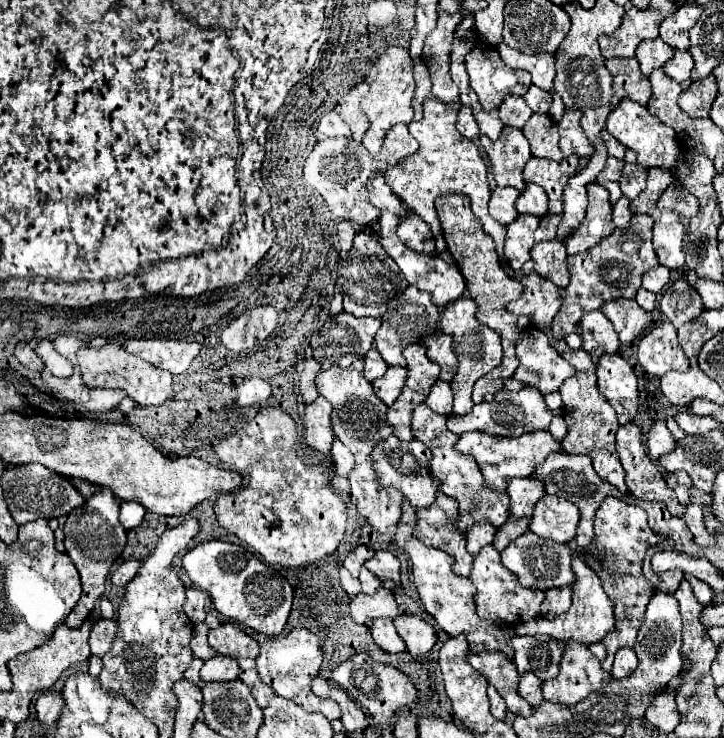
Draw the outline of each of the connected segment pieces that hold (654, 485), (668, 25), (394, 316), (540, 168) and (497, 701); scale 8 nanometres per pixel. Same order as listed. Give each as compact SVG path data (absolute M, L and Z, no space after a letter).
M633 422L619 426L617 452L627 472L627 488L635 498L641 496L643 500L657 500L657 492L673 492L665 484L663 470L645 452L641 428Z
M685 4L661 22L661 40L675 50L689 50L689 30L701 16L701 6Z
M407 286L405 292L391 300L387 306L387 312L381 316L381 328L375 334L375 346L381 352L381 356L385 358L385 362L389 366L405 366L405 358L403 358L403 350L409 344L419 342L423 336L427 336L429 332L433 332L437 328L439 322L439 310L437 306L431 302L431 296L427 292L421 292L419 288Z
M573 154L567 160L555 162L555 160L545 160L545 158L529 158L523 170L523 178L527 182L539 184L547 196L549 196L549 212L551 214L561 214L563 212L563 188L569 182L569 178L577 172L579 158Z
M489 686L489 700L491 700L491 714L493 714L495 718L505 720L505 712L507 712L505 700L499 696L499 692L497 692L493 686Z

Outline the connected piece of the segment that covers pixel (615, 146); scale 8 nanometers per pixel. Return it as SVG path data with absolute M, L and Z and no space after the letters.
M603 130L601 132L601 138L603 138L603 142L605 142L605 146L607 146L607 152L609 152L609 156L613 156L613 158L623 158L625 156L625 146L621 144L621 142L617 142L607 130Z

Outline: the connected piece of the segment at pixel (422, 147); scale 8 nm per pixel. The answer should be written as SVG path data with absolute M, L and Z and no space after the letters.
M427 98L423 102L423 110L425 110L423 120L409 124L409 132L417 138L419 150L415 154L407 156L405 160L401 160L399 164L395 164L393 168L389 168L385 172L385 182L403 202L407 202L409 208L413 208L429 224L435 238L439 238L443 232L439 218L437 218L435 200L441 194L451 194L451 192L467 194L471 198L475 216L483 222L485 230L493 236L493 240L497 244L497 254L503 260L503 244L505 244L507 228L503 224L497 224L497 220L493 220L489 216L487 202L491 196L491 188L489 188L489 180L487 180L487 164L485 164L477 144L473 140L461 136L455 128L459 108L461 108L459 102L445 104L437 98Z

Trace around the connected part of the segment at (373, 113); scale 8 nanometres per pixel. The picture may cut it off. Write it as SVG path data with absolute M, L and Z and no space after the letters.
M391 46L385 50L385 54L381 54L377 58L377 62L371 66L369 74L367 74L367 84L369 84L369 94L365 96L365 114L371 122L369 132L363 138L365 148L371 154L377 154L381 150L385 132L393 126L393 124L409 124L413 120L413 108L411 108L411 98L413 98L413 90L415 90L415 82L413 82L413 60L409 56L409 52L401 46Z

